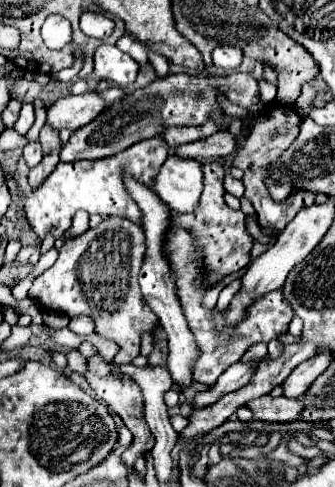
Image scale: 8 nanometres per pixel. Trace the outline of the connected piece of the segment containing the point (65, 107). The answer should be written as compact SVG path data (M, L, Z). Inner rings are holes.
M95 91L85 95L67 95L47 111L47 123L55 129L77 131L79 127L97 119L109 105Z

